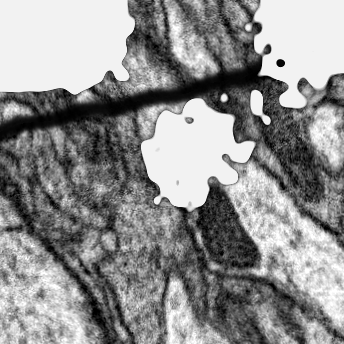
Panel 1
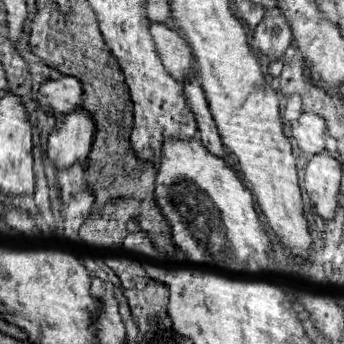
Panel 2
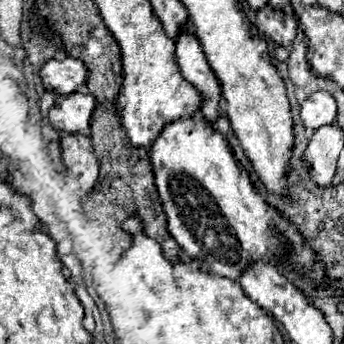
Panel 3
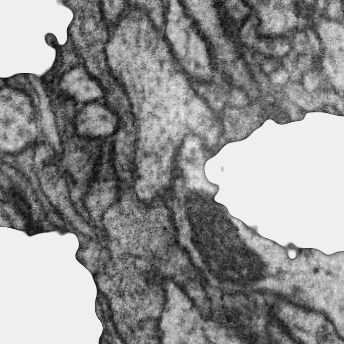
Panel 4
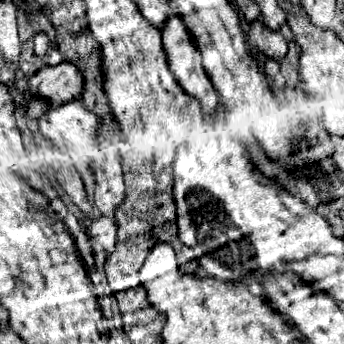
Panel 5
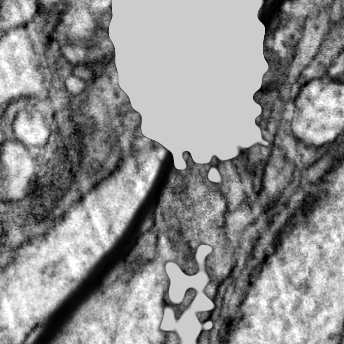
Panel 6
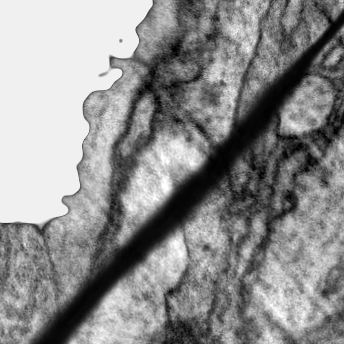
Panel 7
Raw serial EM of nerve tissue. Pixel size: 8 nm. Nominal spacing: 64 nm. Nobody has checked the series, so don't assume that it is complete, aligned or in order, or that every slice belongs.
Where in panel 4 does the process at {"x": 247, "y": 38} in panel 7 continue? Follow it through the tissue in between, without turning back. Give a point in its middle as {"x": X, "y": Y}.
{"x": 164, "y": 102}

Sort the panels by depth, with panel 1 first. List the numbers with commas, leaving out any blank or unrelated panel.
1, 4, 6, 5, 3, 2, 7

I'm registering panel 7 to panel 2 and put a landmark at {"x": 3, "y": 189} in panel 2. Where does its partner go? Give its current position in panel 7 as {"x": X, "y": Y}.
{"x": 310, "y": 133}

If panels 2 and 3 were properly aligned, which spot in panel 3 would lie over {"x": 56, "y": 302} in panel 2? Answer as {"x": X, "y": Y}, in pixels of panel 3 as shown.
{"x": 52, "y": 331}

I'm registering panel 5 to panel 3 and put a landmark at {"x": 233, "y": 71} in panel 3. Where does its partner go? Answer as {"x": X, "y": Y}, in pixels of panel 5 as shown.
{"x": 231, "y": 83}

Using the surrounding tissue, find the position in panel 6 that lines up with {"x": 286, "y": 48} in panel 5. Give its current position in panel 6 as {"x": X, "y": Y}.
{"x": 61, "y": 49}

